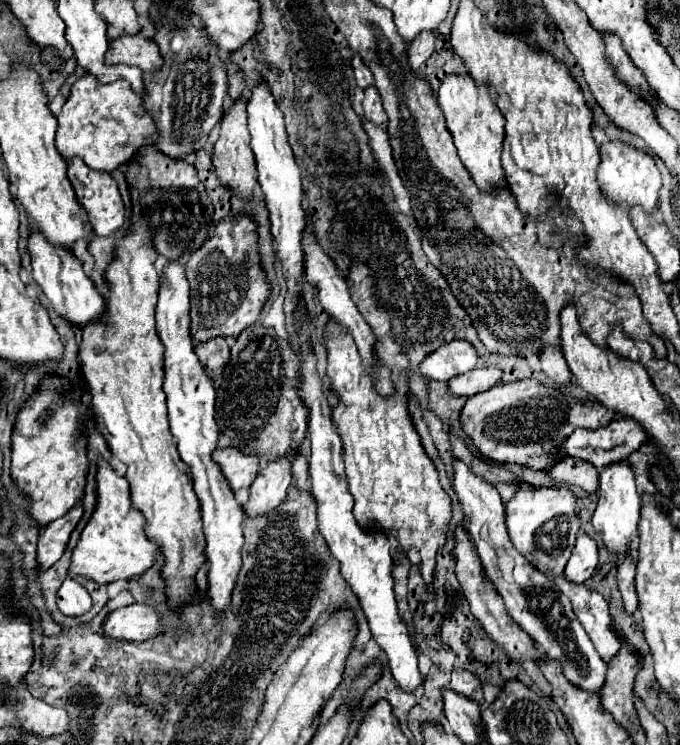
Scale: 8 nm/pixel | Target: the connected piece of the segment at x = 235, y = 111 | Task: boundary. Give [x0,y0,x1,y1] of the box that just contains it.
[214,96,256,198]

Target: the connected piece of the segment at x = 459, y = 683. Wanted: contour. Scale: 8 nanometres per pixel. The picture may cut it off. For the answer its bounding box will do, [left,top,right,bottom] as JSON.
[450,670,484,704]

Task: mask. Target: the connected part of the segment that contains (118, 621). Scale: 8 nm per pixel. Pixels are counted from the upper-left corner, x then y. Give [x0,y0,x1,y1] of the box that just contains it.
[104,604,166,642]

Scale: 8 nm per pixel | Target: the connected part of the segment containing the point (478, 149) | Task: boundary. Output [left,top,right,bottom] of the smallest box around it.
[438,72,506,192]

